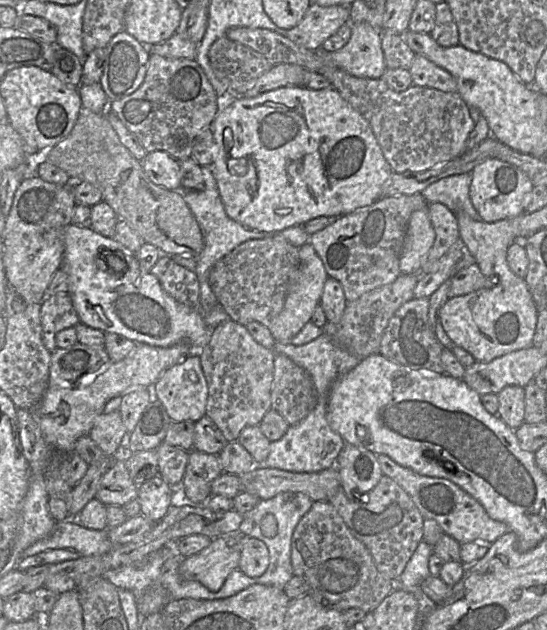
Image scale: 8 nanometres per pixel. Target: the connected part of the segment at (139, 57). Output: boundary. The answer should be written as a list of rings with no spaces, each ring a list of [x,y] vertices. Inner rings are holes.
[[[126,31],[117,33],[105,51],[100,85],[109,101],[122,99],[135,92],[144,82],[150,52]]]

